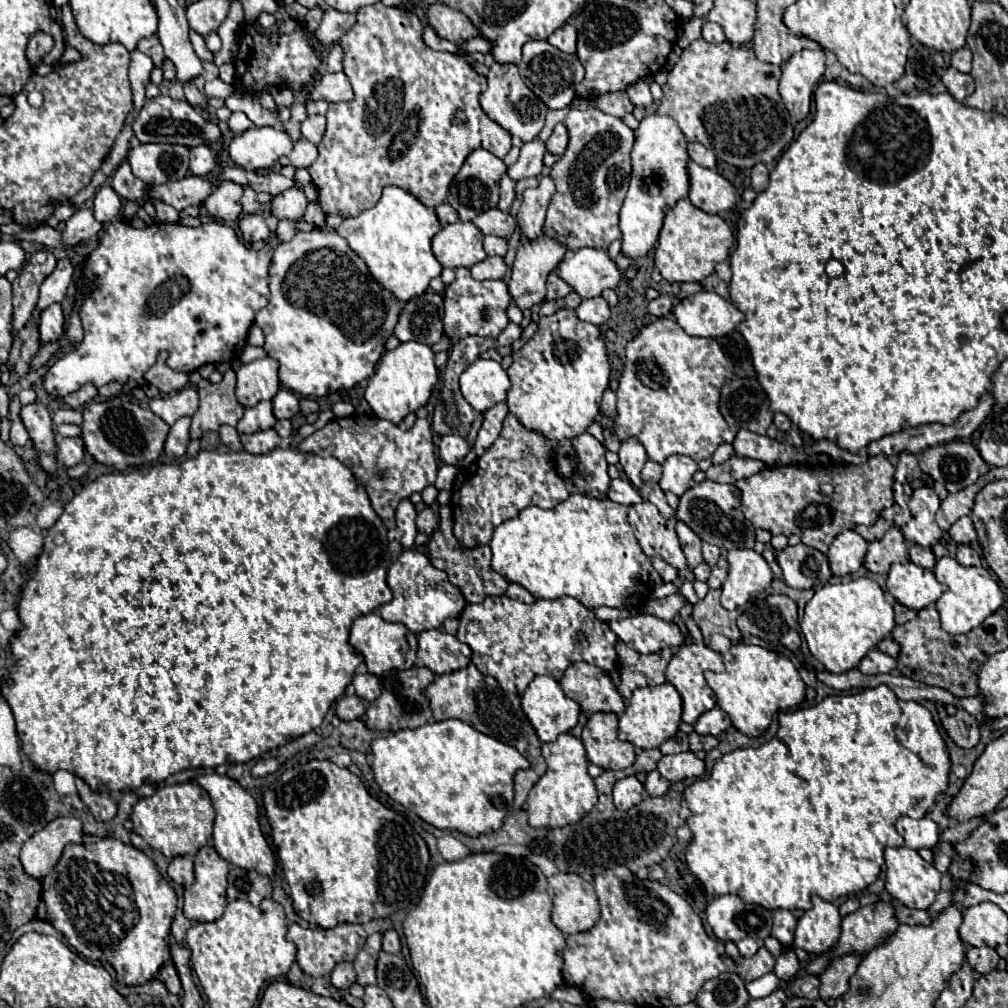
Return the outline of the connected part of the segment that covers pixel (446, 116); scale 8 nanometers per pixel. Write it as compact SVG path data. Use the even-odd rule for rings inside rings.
M381 2L363 6L357 12L357 24L339 40L345 52L343 72L349 76L355 90L351 102L329 104L327 130L317 144L319 158L309 166L313 184L319 190L319 204L323 212L357 216L373 208L381 198L385 186L401 186L419 198L425 206L437 208L445 202L449 184L461 170L471 152L485 148L505 158L511 150L511 134L489 120L479 106L479 94L487 86L487 78L477 74L473 66L451 52L437 52L421 40L421 20L415 12L403 8L389 8ZM463 110L465 124L453 126L451 116Z

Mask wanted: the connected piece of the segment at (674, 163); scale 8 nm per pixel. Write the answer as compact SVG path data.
M659 114L645 116L639 128L635 130L635 146L631 152L631 164L633 164L631 184L619 214L619 228L623 232L625 256L629 258L645 256L657 244L665 212L679 200L689 196L691 182L687 162L689 162L687 140L679 130L677 122L669 116Z

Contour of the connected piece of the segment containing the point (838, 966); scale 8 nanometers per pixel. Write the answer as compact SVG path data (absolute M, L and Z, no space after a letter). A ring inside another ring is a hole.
M861 956L835 958L829 964L829 968L819 976L819 980L821 980L821 986L819 986L821 1000L843 996L849 990L849 978L855 974L859 962L861 962Z

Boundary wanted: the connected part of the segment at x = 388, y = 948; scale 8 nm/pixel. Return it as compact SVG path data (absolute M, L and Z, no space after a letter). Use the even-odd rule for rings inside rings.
M387 930L385 936L383 936L383 952L389 952L389 954L399 954L401 950L401 942L399 942L399 936L395 930Z

